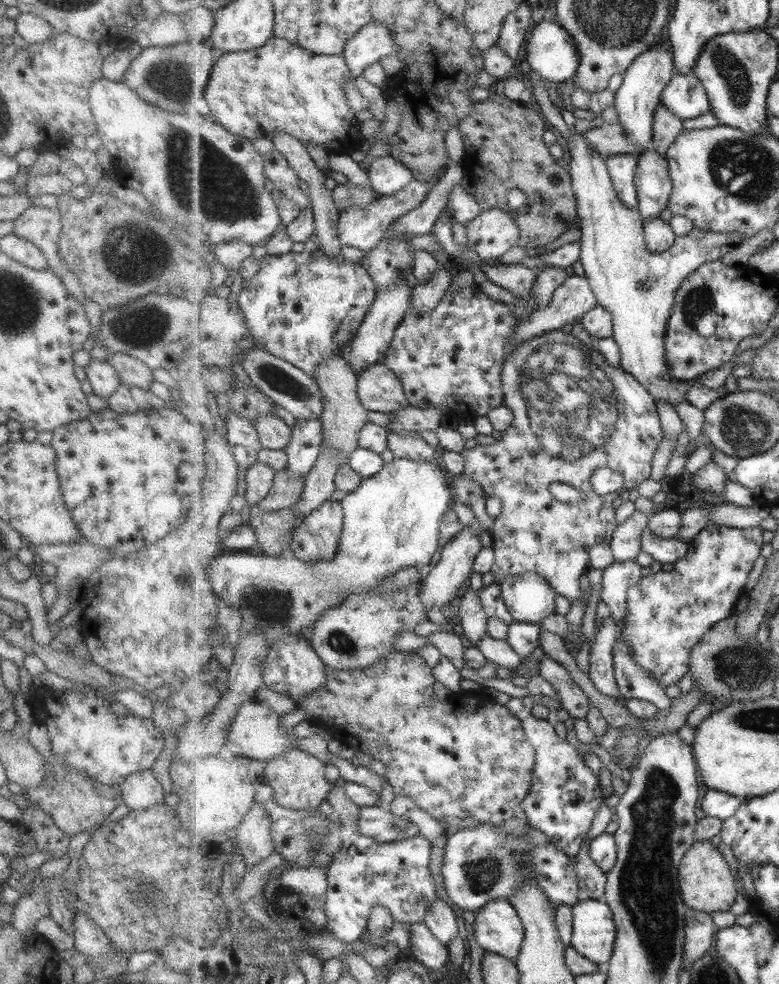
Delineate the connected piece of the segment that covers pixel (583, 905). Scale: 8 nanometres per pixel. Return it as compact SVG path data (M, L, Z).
M584 897L572 907L572 916L571 946L605 967L613 958L618 937L614 911L606 902Z

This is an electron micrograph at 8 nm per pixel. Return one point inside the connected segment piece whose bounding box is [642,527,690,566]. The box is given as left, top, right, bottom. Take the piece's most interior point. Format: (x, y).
(663, 550)

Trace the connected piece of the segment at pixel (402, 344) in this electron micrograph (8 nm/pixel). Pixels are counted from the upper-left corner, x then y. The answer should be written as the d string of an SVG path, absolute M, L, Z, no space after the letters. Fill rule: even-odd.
M475 284L456 291L447 291L438 307L422 314L412 306L398 326L384 363L397 375L406 390L410 405L422 409L443 409L446 418L455 424L461 420L473 423L479 416L487 417L491 409L503 406L502 366L519 345L514 342L514 328L519 324L511 308L499 300L489 298Z

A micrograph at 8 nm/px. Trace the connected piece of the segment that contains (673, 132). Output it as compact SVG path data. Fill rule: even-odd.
M663 104L658 105L654 119L653 150L661 157L667 157L667 151L671 149L677 138L683 133L683 120L675 117L673 111Z

